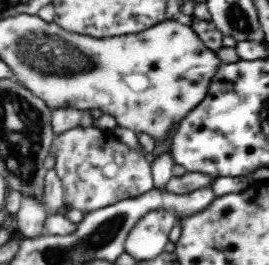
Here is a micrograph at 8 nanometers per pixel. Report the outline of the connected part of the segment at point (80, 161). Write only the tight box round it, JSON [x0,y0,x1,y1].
[49,126,155,213]

